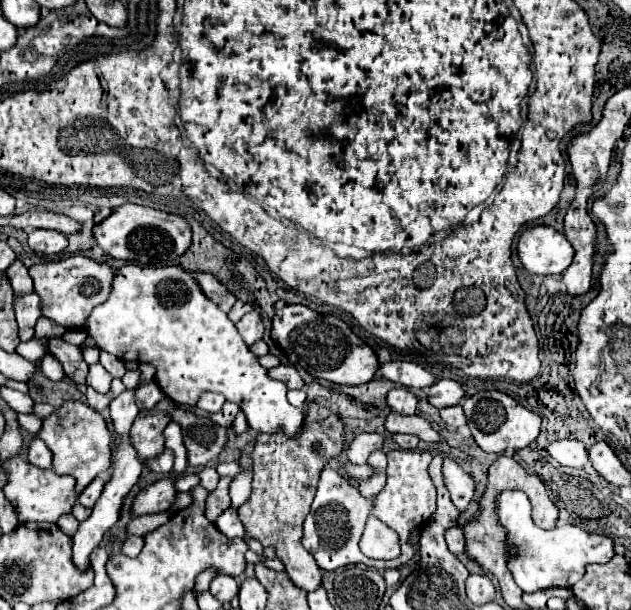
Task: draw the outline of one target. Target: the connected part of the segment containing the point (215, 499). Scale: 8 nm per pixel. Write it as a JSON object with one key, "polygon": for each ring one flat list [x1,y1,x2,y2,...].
{"polygon":[[220,478,218,488,216,488,214,492,210,492,208,498,206,498,206,510,204,510,204,516,212,522,218,518,218,514,222,514,222,510,226,510,226,508,230,506,228,484,230,484,230,478]]}

